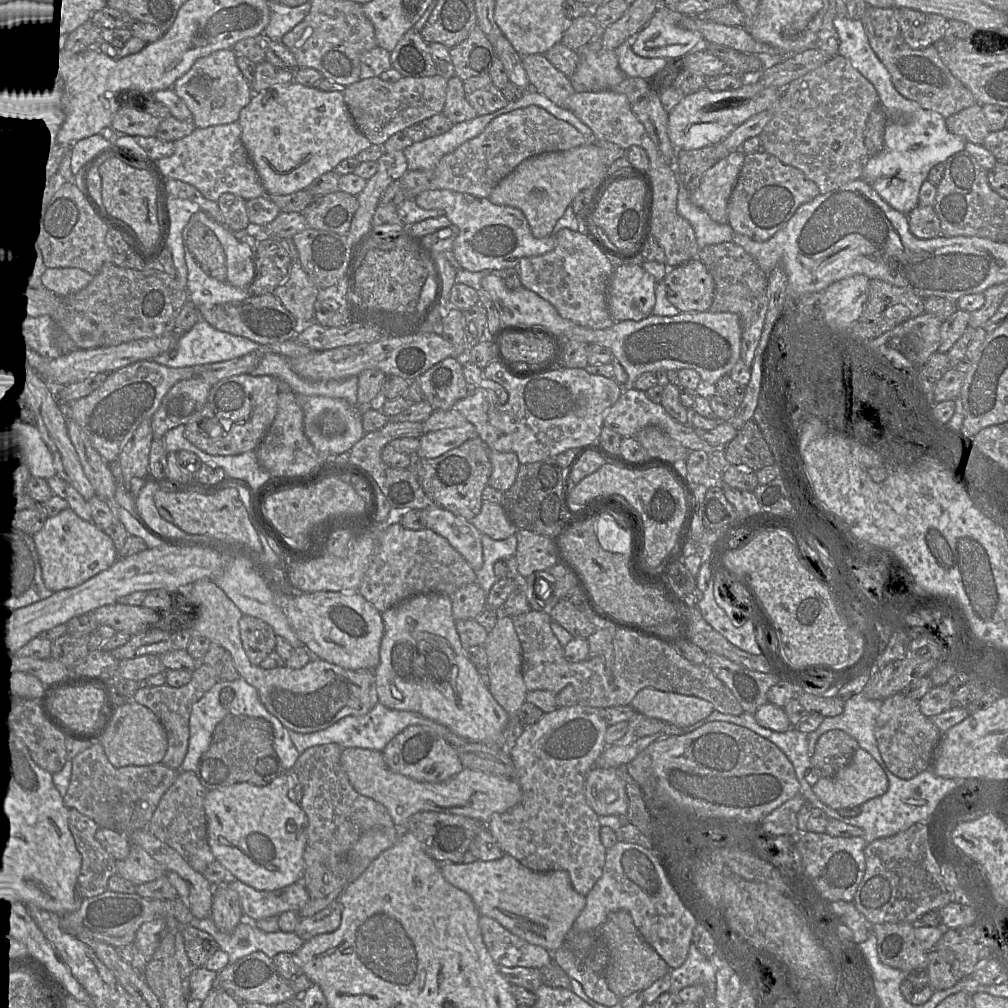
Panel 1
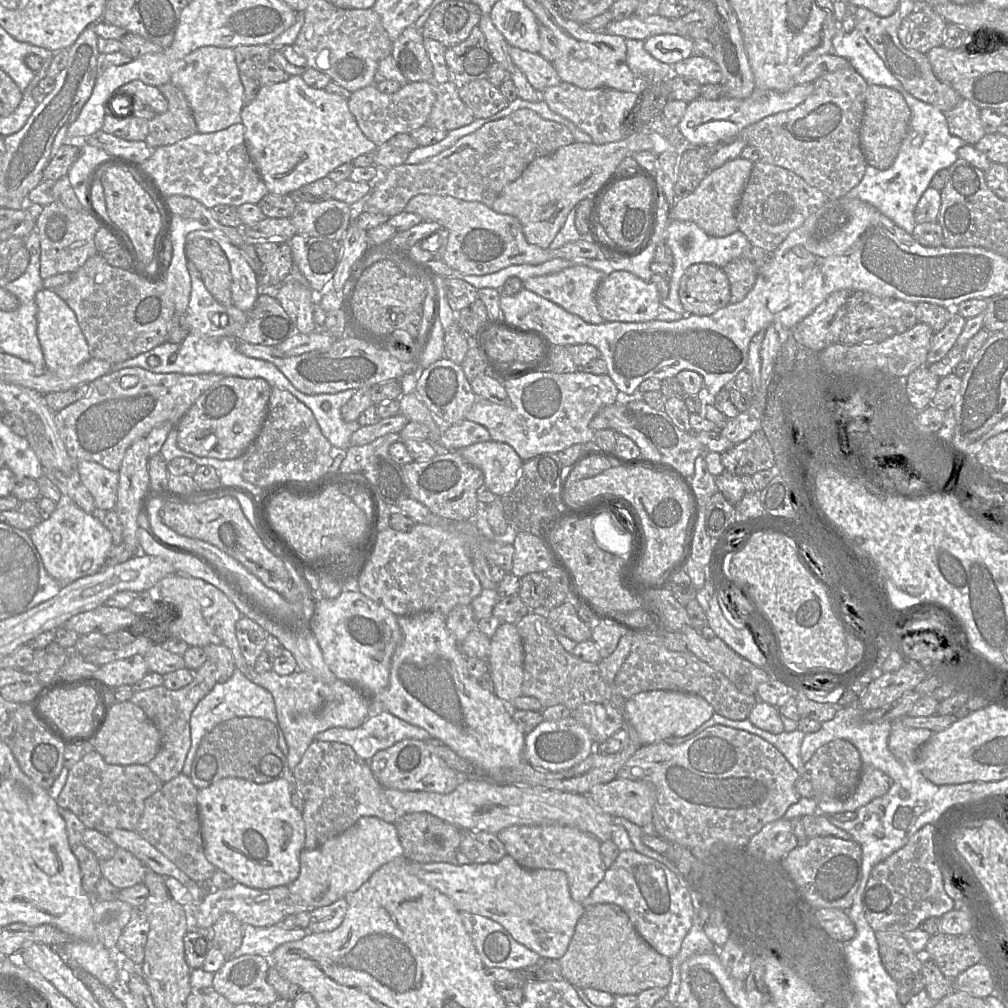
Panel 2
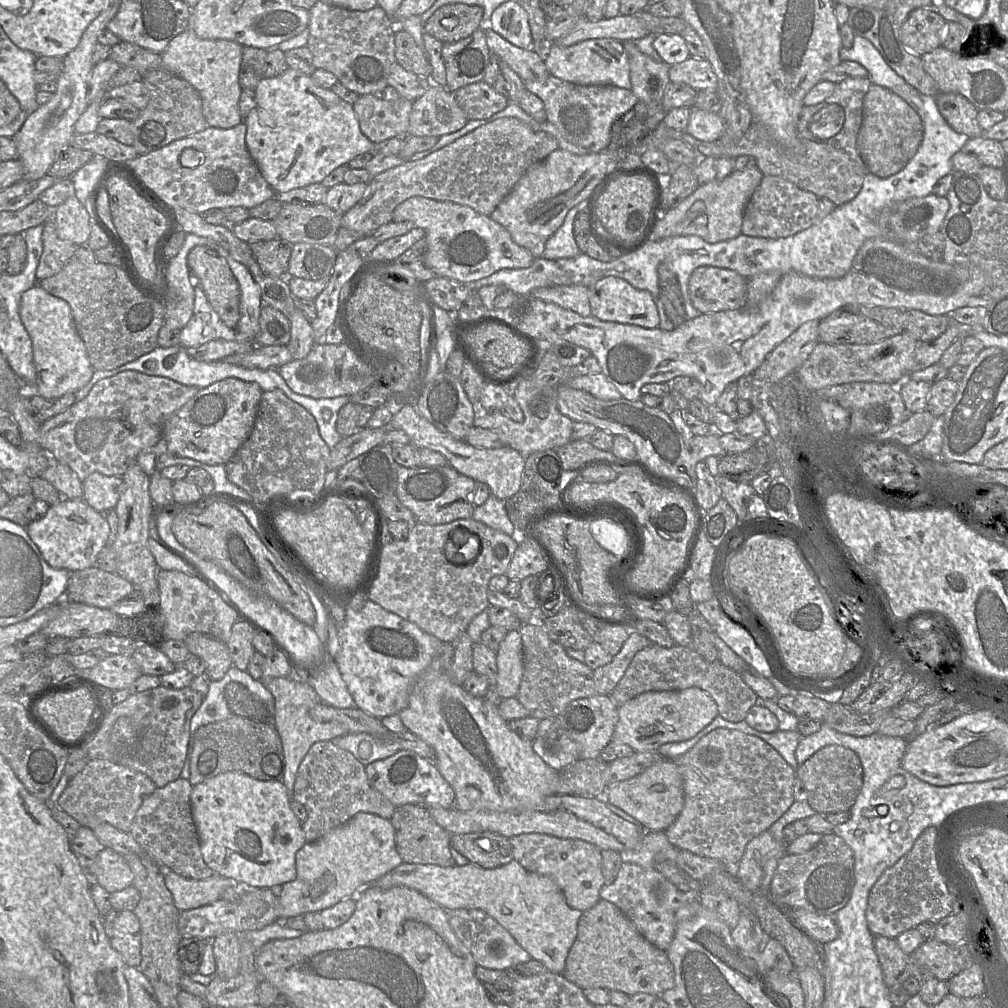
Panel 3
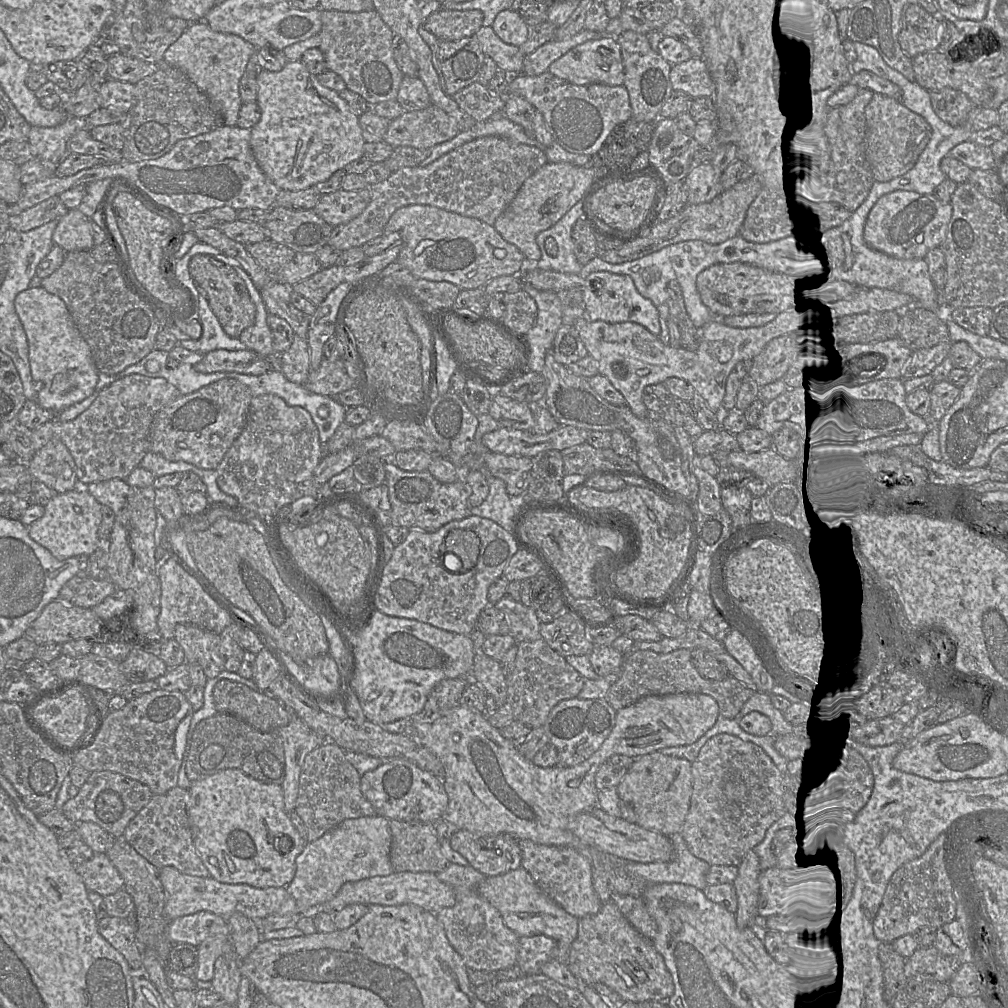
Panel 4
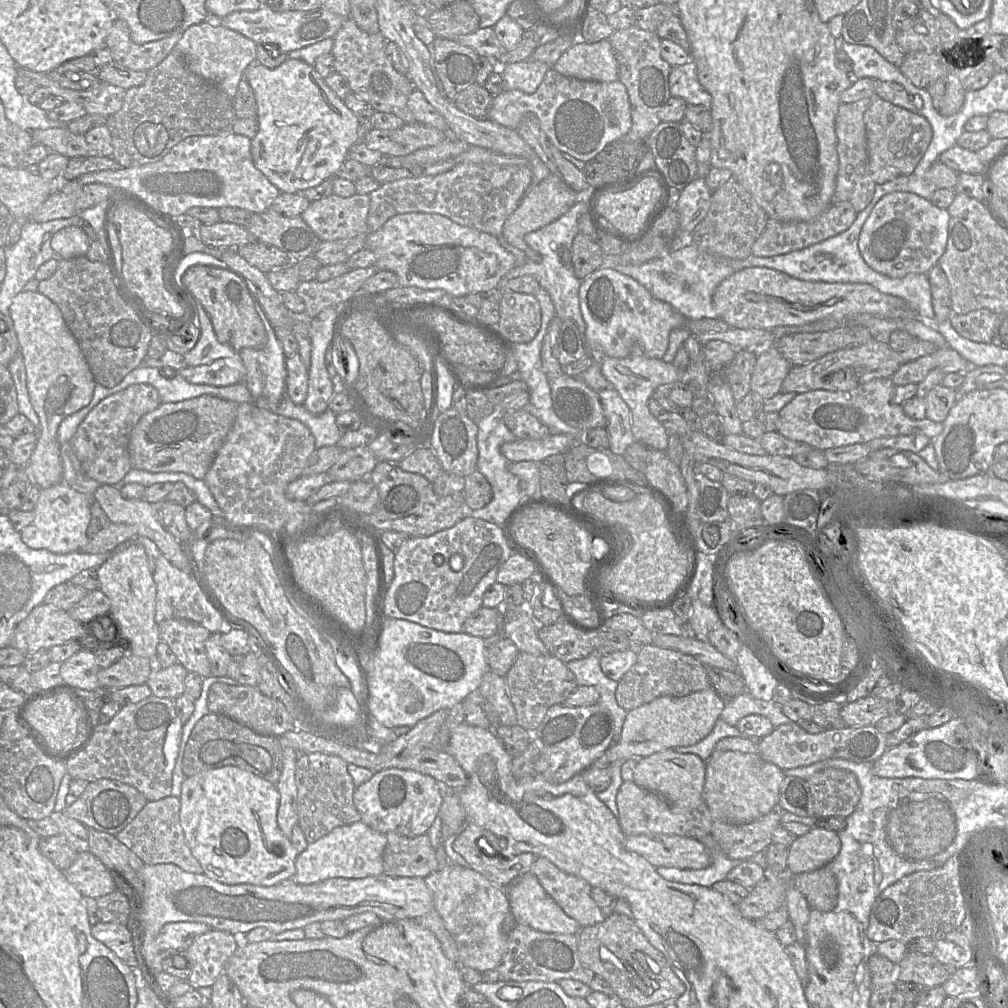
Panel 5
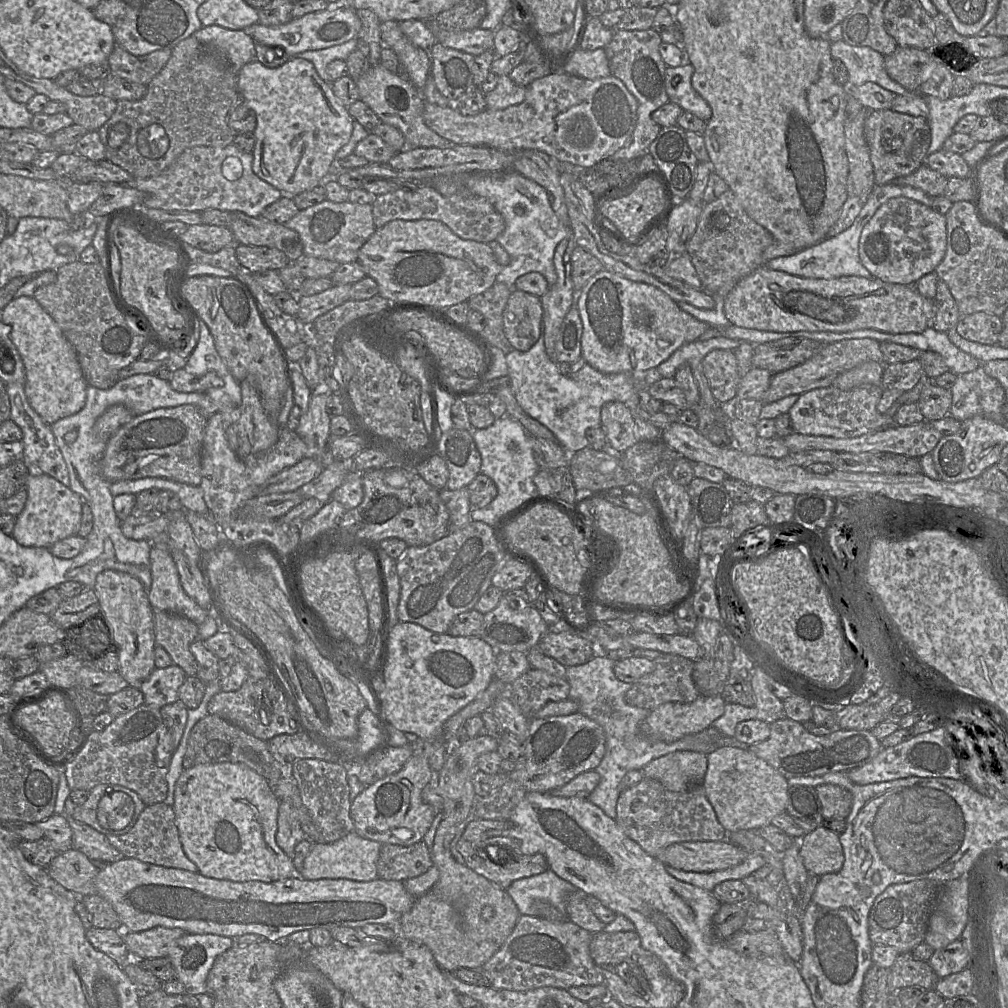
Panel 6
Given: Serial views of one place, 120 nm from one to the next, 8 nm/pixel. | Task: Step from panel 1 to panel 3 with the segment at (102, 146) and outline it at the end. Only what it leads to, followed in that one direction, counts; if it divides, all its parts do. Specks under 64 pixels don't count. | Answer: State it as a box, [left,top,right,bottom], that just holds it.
[70,155,107,204]

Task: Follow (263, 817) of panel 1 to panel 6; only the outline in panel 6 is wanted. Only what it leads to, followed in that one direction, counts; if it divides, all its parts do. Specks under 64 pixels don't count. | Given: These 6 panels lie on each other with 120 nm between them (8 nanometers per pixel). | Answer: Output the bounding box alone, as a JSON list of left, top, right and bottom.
[173,762,297,882]

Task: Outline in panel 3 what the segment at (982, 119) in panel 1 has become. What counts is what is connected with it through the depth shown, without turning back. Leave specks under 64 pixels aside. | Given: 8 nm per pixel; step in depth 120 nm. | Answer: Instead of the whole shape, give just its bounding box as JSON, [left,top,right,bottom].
[935,92,983,138]

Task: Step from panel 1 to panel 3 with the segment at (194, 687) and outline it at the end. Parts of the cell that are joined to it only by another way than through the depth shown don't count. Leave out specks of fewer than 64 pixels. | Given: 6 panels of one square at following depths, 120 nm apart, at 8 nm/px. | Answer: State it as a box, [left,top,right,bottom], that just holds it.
[83,686,204,787]

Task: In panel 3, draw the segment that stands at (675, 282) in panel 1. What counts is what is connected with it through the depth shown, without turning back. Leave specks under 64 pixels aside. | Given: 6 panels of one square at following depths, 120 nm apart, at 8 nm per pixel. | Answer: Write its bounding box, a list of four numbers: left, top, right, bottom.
[688,266,748,313]

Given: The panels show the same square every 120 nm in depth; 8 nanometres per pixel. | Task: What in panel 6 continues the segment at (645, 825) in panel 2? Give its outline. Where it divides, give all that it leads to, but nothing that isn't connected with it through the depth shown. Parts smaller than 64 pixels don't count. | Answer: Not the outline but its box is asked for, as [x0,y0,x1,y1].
[641,751,707,792]

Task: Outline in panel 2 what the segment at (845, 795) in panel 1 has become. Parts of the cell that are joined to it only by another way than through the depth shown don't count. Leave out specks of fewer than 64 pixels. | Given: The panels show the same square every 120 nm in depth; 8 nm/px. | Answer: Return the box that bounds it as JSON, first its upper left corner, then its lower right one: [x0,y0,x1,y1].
[817,763,892,815]

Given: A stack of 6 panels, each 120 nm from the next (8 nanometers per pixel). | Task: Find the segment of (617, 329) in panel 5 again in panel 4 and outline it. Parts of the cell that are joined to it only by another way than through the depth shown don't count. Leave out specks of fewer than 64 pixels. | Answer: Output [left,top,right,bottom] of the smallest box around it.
[582,271,660,335]

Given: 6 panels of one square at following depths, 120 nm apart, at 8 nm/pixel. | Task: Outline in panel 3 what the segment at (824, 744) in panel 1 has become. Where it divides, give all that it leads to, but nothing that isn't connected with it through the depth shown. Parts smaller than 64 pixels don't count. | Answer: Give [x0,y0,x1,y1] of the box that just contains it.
[796,745,863,813]

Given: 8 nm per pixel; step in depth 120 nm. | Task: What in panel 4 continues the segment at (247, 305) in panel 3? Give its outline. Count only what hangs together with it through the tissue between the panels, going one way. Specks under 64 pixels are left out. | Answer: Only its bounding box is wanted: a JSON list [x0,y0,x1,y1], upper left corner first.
[233,265,281,359]

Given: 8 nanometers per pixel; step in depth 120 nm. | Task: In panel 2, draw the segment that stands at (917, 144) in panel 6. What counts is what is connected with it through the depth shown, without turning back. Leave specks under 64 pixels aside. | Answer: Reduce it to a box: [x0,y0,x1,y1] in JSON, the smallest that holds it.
[860,85,910,170]

